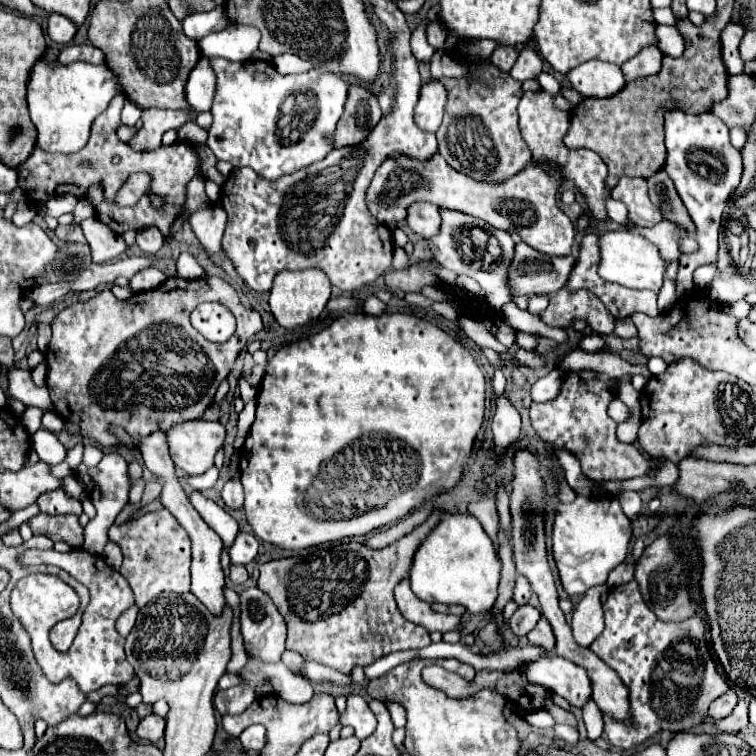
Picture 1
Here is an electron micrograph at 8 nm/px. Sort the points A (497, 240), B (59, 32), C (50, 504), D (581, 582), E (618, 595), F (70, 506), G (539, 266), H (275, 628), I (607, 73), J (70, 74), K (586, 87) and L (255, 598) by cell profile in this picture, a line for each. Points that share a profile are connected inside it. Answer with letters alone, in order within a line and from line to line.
A
B
C F
D
E
G
H L
I K
J

